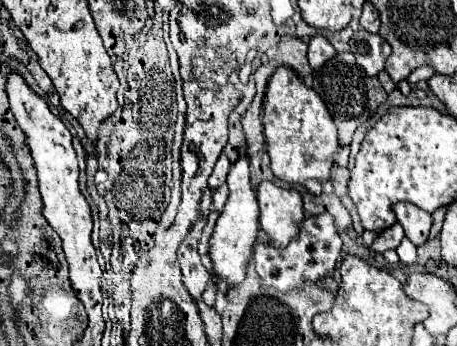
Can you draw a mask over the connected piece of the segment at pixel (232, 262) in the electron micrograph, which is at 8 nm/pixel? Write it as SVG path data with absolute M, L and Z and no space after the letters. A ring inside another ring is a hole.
M249 155L239 157L227 175L227 185L229 185L229 199L225 203L225 209L221 211L213 237L211 237L211 261L213 261L213 271L219 281L227 281L229 287L241 283L247 273L247 265L253 253L253 245L257 241L257 231L259 231L259 205L257 205L257 193L251 185L251 173L249 173L251 159Z

